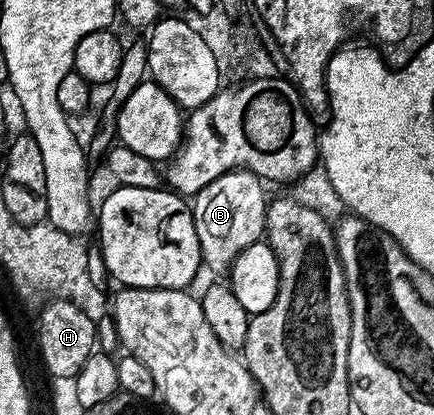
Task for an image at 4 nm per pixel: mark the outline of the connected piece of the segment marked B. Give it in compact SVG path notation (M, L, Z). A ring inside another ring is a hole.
M229 170L224 176L212 180L199 194L193 195L192 209L194 211L194 223L196 224L196 240L200 240L200 252L205 269L211 270L214 276L222 276L229 271L230 264L248 244L256 244L263 241L266 232L266 208L268 197L266 198L267 187L263 179L251 170Z

